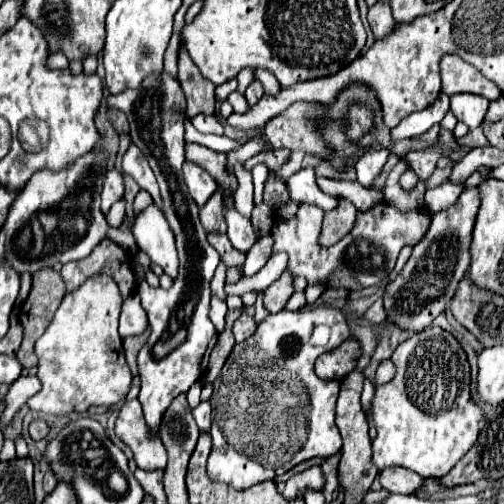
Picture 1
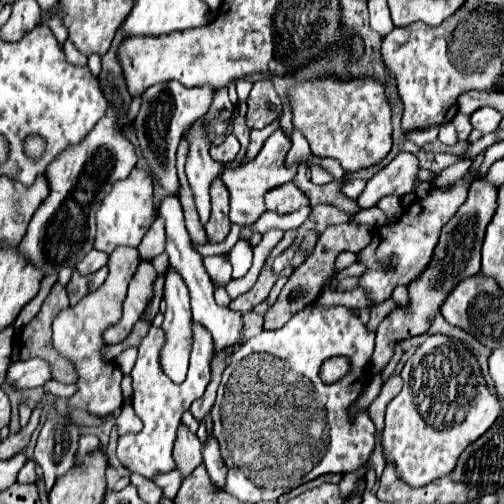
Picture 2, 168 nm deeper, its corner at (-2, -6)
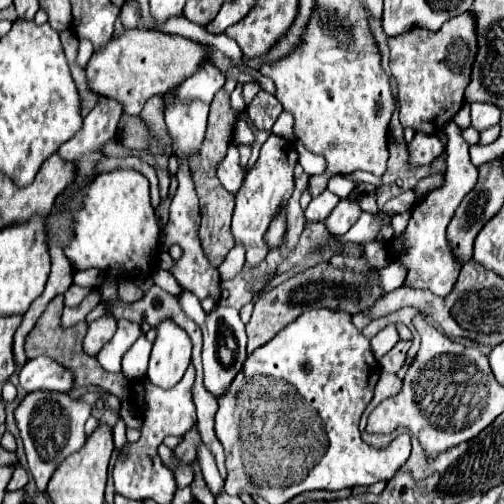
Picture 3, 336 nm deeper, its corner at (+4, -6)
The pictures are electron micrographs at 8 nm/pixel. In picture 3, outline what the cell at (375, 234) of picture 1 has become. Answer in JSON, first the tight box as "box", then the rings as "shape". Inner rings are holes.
{"box":[394,122,478,296],"shape":[[[450,122],[442,131],[448,136],[446,180],[440,188],[436,188],[428,196],[420,198],[418,204],[412,206],[412,216],[408,220],[406,230],[402,232],[404,248],[398,254],[394,254],[396,260],[400,260],[408,270],[404,286],[426,288],[438,296],[446,296],[450,292],[450,288],[454,286],[454,280],[458,278],[458,272],[460,272],[460,264],[454,260],[448,240],[446,240],[446,226],[448,226],[450,218],[454,216],[458,204],[474,188],[472,184],[476,184],[476,178],[478,178],[478,168],[470,162],[468,144],[462,140],[458,126],[454,122]]]}

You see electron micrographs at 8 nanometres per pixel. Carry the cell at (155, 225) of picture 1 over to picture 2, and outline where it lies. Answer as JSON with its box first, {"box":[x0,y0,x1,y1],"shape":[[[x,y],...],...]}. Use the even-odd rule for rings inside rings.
{"box":[160,268,192,384],"shape":[[[172,268],[166,272],[166,312],[164,312],[164,334],[166,342],[164,348],[160,350],[160,366],[164,366],[166,376],[170,376],[176,384],[184,382],[186,370],[188,370],[188,358],[190,358],[190,348],[192,348],[192,314],[190,314],[190,300],[188,300],[188,288],[184,286],[184,280],[172,272]]]}

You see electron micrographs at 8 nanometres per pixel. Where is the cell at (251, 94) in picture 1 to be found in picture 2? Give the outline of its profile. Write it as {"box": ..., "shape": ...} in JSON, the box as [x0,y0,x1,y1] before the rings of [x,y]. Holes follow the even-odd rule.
{"box":[246,80,284,130],"shape":[[[260,80],[254,84],[250,96],[248,96],[248,114],[246,124],[250,128],[262,130],[264,126],[280,120],[284,112],[284,104],[280,96],[276,94],[270,80]]]}

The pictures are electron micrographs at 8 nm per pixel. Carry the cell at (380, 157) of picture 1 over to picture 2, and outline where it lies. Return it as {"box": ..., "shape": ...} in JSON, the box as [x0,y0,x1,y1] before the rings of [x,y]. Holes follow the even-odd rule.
{"box":[340,180,366,200],"shape":[[[346,180],[346,182],[344,182],[344,186],[340,188],[340,192],[342,192],[346,198],[356,200],[356,198],[360,196],[360,192],[364,190],[364,186],[366,186],[366,182],[364,182],[364,180]]]}

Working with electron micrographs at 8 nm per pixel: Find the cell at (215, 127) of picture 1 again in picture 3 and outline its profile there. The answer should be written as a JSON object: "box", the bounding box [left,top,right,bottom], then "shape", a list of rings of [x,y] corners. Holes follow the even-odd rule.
{"box":[216,144,246,194],"shape":[[[234,144],[228,146],[226,156],[220,160],[220,164],[218,164],[218,168],[216,168],[216,174],[218,174],[220,182],[224,184],[224,188],[226,188],[228,192],[232,192],[232,194],[238,192],[238,188],[240,188],[240,184],[242,184],[242,176],[244,176],[246,172],[244,172],[244,168],[238,164],[238,150],[236,150]]]}

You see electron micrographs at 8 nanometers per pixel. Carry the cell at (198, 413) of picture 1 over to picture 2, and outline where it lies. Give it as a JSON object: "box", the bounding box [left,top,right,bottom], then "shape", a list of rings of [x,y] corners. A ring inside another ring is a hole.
{"box":[202,436,226,492],"shape":[[[210,436],[208,442],[204,444],[202,448],[204,452],[204,466],[208,470],[208,476],[212,480],[212,486],[220,492],[224,490],[224,480],[226,480],[226,464],[220,456],[220,450],[218,450],[218,442]]]}

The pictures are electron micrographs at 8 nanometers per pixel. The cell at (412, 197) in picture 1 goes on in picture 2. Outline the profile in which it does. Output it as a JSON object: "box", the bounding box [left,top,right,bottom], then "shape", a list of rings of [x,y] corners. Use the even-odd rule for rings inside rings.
{"box":[377,195,403,218],"shape":[[[389,195],[389,196],[382,198],[378,202],[377,206],[389,218],[398,218],[403,213],[400,198],[398,198],[397,196],[394,196],[394,195]]]}

